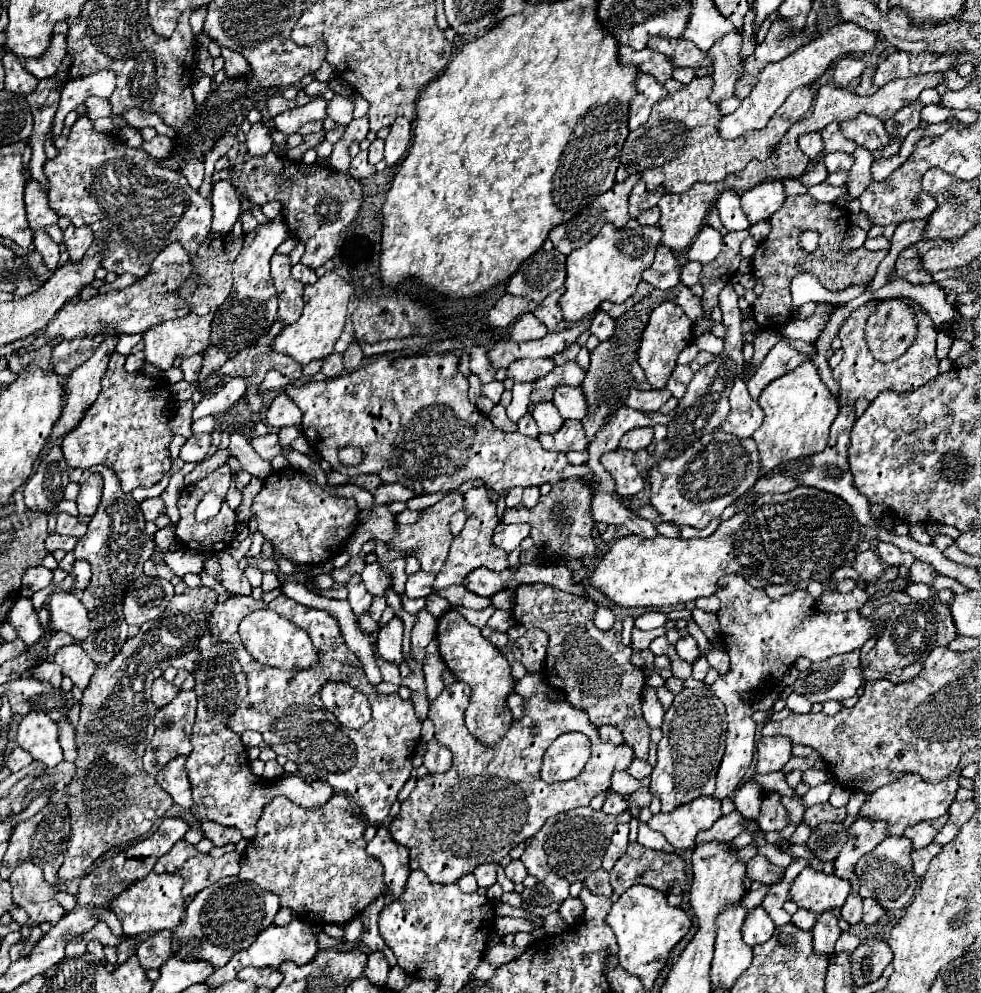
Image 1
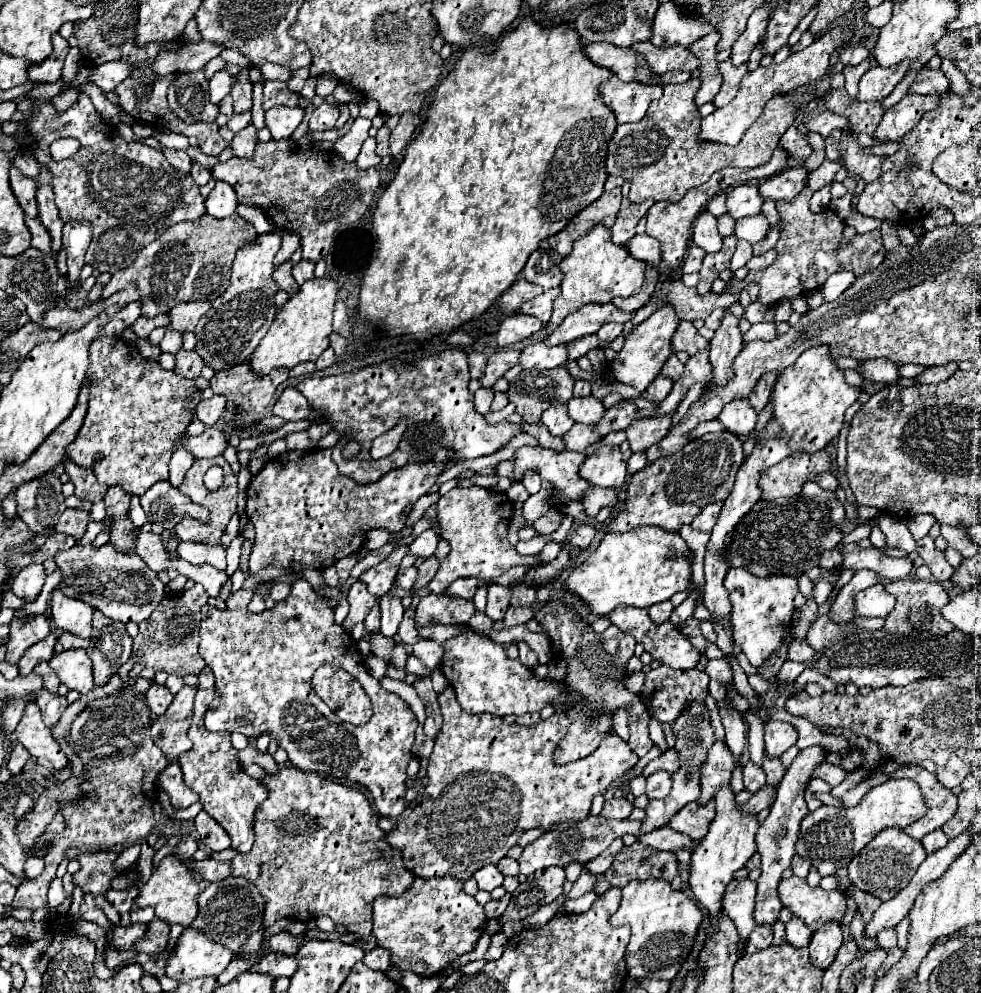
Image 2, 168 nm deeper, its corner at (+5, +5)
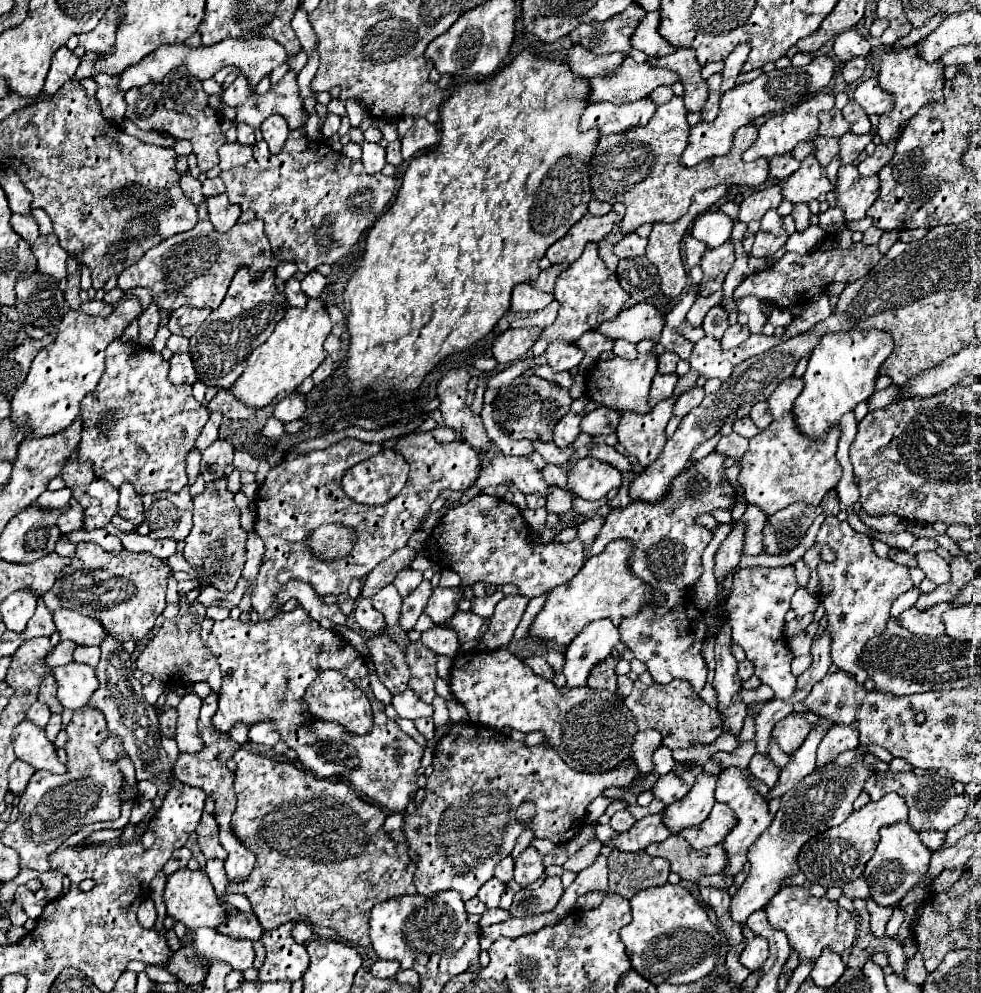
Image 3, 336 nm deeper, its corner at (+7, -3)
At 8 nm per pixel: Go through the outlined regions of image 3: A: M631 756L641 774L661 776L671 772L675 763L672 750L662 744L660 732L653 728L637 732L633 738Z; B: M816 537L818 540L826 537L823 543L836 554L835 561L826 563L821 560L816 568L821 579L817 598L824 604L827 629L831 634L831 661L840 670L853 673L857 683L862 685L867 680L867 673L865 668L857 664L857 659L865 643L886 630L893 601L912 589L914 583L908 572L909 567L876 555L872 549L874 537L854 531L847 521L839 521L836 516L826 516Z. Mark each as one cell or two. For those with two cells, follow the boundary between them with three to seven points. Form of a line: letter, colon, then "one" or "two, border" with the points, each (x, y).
A: two, border (661, 744), (653, 751), (652, 767), (646, 773)
B: one

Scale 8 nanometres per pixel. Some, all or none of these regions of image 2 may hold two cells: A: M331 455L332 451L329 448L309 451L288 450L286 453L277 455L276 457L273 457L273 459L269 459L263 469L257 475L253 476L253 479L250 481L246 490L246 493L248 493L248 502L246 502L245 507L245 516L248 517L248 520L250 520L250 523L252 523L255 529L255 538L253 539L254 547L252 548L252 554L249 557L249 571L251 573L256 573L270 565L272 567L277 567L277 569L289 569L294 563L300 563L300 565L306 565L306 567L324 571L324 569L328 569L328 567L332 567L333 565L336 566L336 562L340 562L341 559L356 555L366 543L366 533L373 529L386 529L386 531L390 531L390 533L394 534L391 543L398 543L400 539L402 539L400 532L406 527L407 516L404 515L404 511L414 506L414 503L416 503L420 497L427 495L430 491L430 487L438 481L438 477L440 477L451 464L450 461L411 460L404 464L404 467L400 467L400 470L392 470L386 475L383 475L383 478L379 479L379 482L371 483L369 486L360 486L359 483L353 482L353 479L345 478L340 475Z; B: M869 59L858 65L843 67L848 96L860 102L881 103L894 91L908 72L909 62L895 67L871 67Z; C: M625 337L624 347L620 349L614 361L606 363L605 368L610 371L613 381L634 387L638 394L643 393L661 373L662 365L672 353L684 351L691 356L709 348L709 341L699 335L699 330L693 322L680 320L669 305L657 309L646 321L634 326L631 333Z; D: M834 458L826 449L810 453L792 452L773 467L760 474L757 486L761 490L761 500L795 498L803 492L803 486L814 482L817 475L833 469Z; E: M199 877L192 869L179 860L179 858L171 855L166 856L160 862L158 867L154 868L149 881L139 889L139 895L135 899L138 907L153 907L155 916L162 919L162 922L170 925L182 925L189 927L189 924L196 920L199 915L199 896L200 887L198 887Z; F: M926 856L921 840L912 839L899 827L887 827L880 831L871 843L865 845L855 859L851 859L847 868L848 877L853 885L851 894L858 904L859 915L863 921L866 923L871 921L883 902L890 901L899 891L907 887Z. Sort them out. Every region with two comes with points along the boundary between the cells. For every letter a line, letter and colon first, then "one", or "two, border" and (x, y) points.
A: one
B: two, border (871, 68), (859, 79), (855, 97)
C: two, border (680, 320), (670, 339), (670, 344), (675, 351)
D: one
E: one
F: two, border (853, 888), (865, 890), (883, 901)

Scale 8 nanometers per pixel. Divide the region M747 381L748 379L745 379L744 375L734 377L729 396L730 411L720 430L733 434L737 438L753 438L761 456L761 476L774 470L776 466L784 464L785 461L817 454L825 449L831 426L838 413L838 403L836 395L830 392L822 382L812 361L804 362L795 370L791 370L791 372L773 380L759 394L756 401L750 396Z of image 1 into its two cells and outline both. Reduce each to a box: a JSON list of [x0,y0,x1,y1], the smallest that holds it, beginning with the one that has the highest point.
[[752,361,838,476],[720,375,764,439]]

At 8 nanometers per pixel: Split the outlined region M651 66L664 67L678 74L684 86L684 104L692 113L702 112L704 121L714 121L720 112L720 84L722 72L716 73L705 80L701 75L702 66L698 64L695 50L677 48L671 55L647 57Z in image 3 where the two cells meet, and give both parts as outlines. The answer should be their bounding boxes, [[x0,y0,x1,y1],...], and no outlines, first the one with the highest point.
[[647,48,709,113],[702,72,722,121]]

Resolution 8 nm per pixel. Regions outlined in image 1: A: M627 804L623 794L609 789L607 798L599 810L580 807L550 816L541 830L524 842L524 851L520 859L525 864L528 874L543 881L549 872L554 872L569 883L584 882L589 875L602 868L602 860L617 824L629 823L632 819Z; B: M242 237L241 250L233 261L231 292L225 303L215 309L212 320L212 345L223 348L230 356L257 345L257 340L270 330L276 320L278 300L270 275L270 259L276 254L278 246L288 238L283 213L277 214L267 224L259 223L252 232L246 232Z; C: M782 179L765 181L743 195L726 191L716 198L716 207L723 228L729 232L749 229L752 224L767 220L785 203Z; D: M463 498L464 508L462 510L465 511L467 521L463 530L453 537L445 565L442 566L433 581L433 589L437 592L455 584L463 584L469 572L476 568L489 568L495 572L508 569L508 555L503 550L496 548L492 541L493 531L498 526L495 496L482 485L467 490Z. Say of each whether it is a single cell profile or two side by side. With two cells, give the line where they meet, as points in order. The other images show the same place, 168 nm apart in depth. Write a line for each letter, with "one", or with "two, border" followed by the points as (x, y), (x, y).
A: two, border (599, 809), (609, 814), (618, 814), (627, 809)
B: one
C: two, border (740, 195), (740, 207), (749, 225)
D: one

